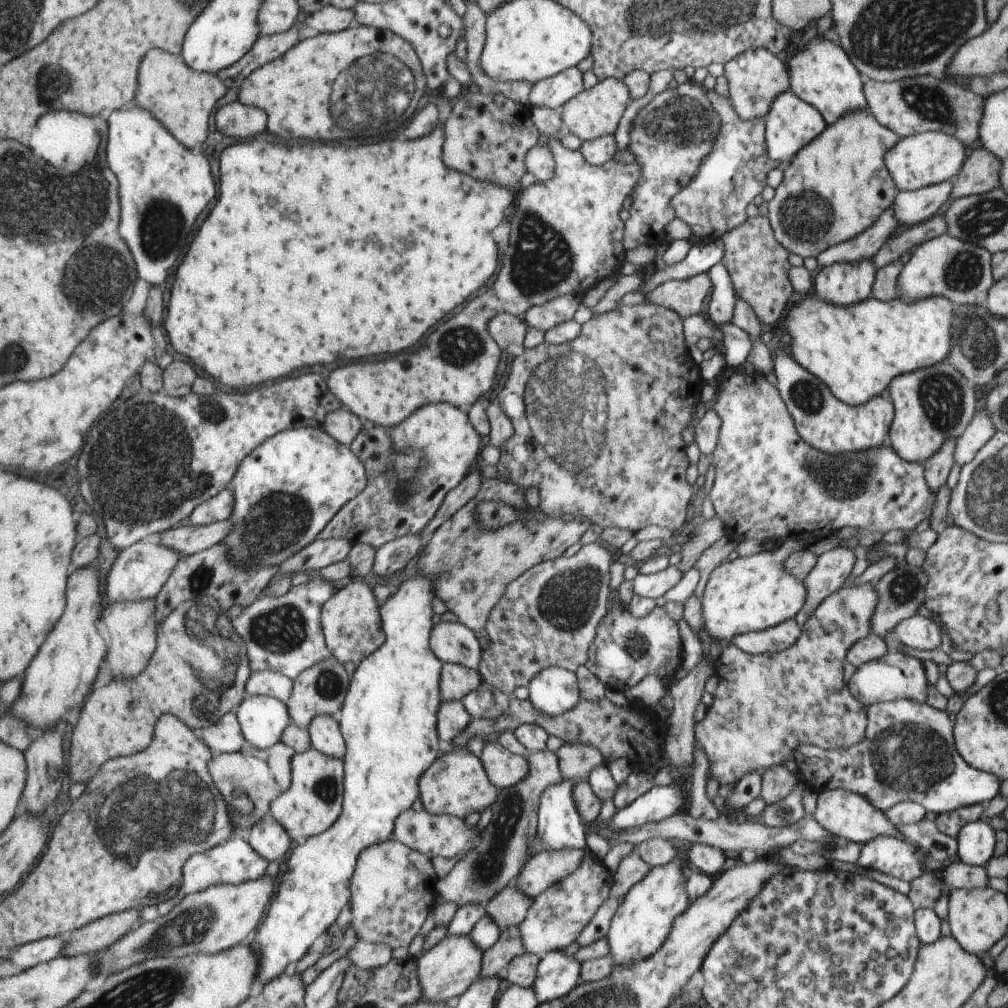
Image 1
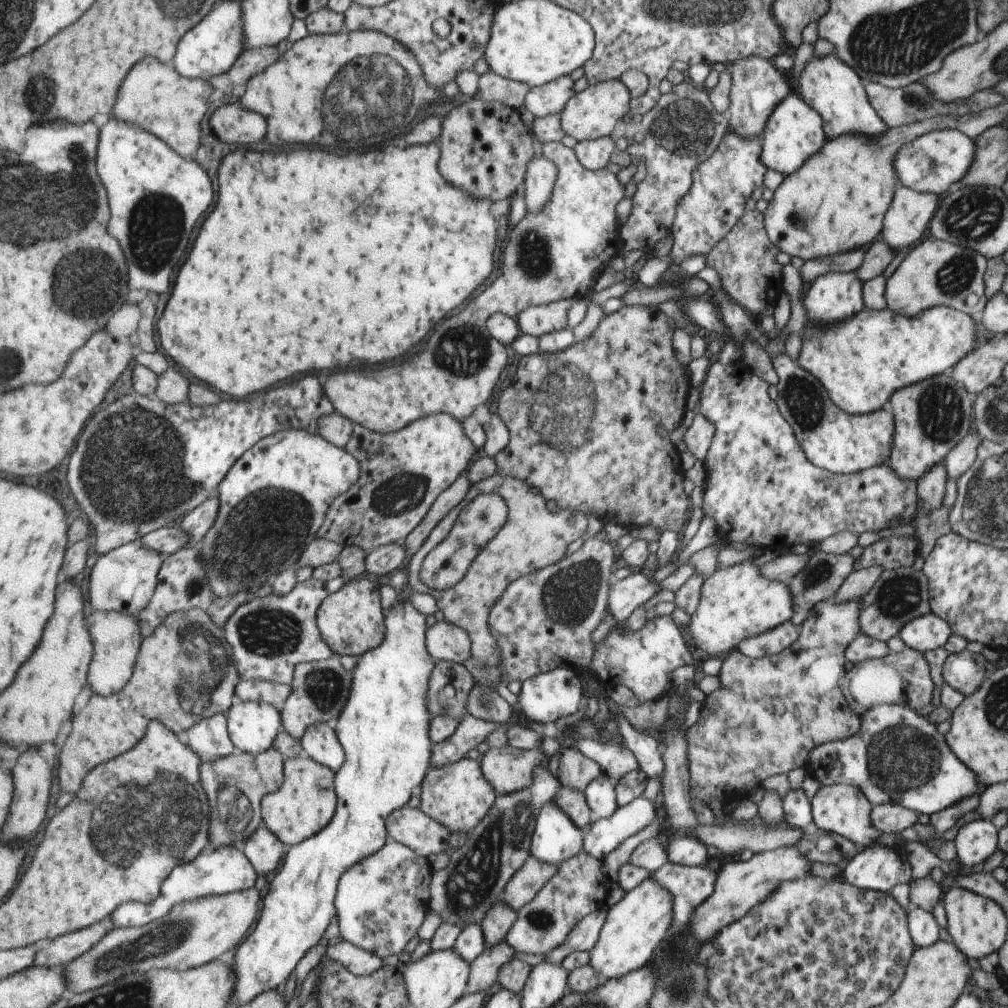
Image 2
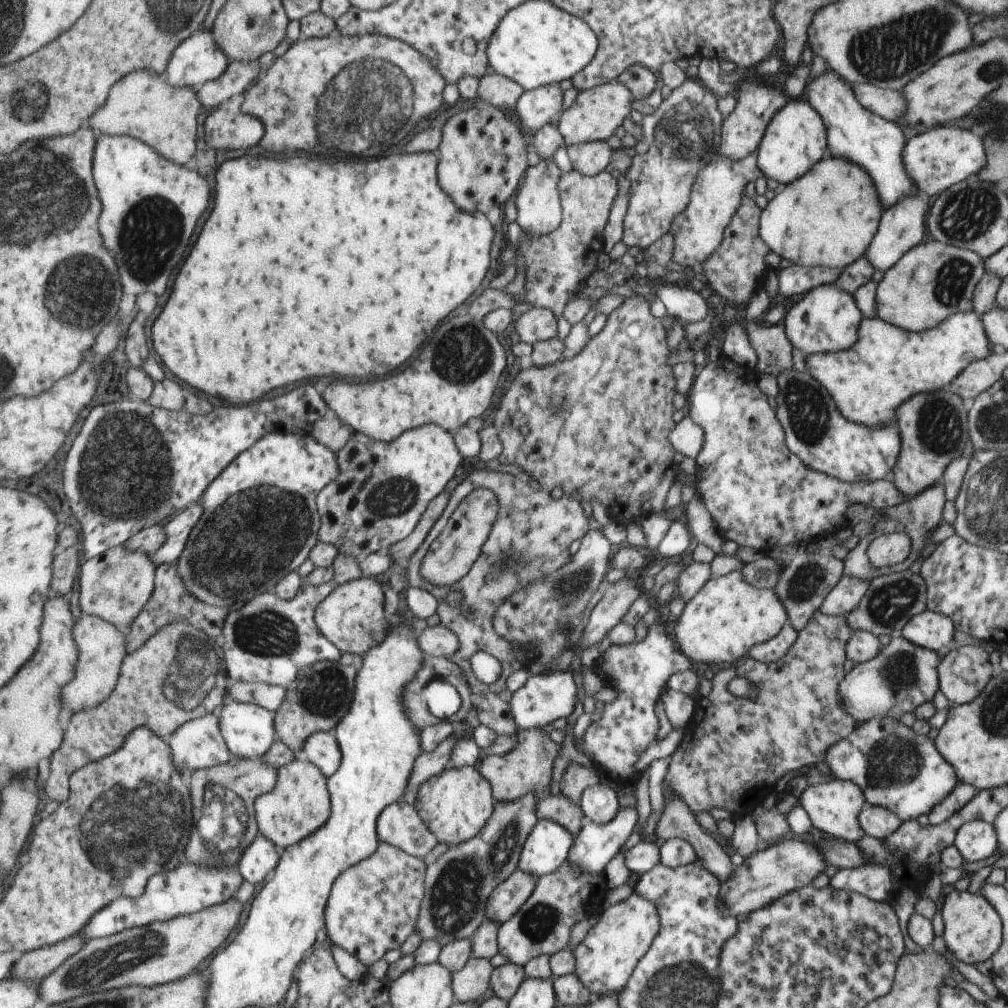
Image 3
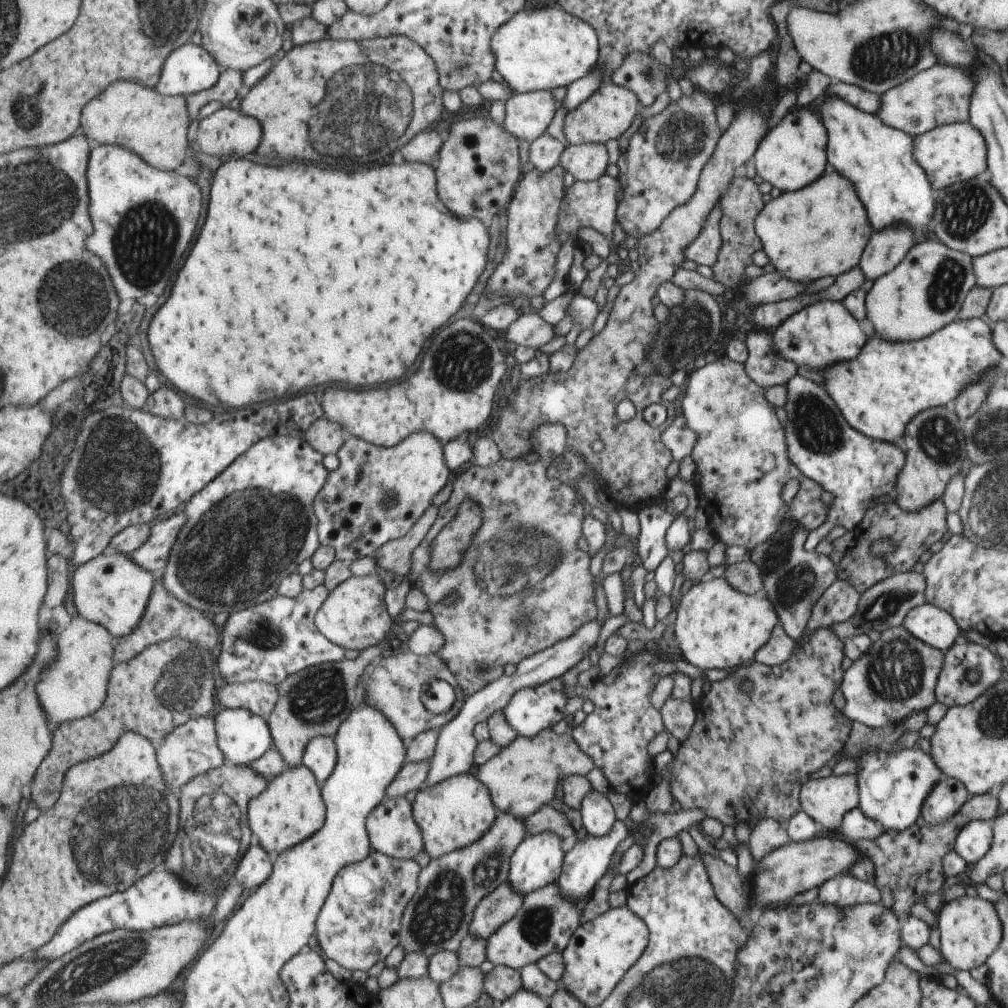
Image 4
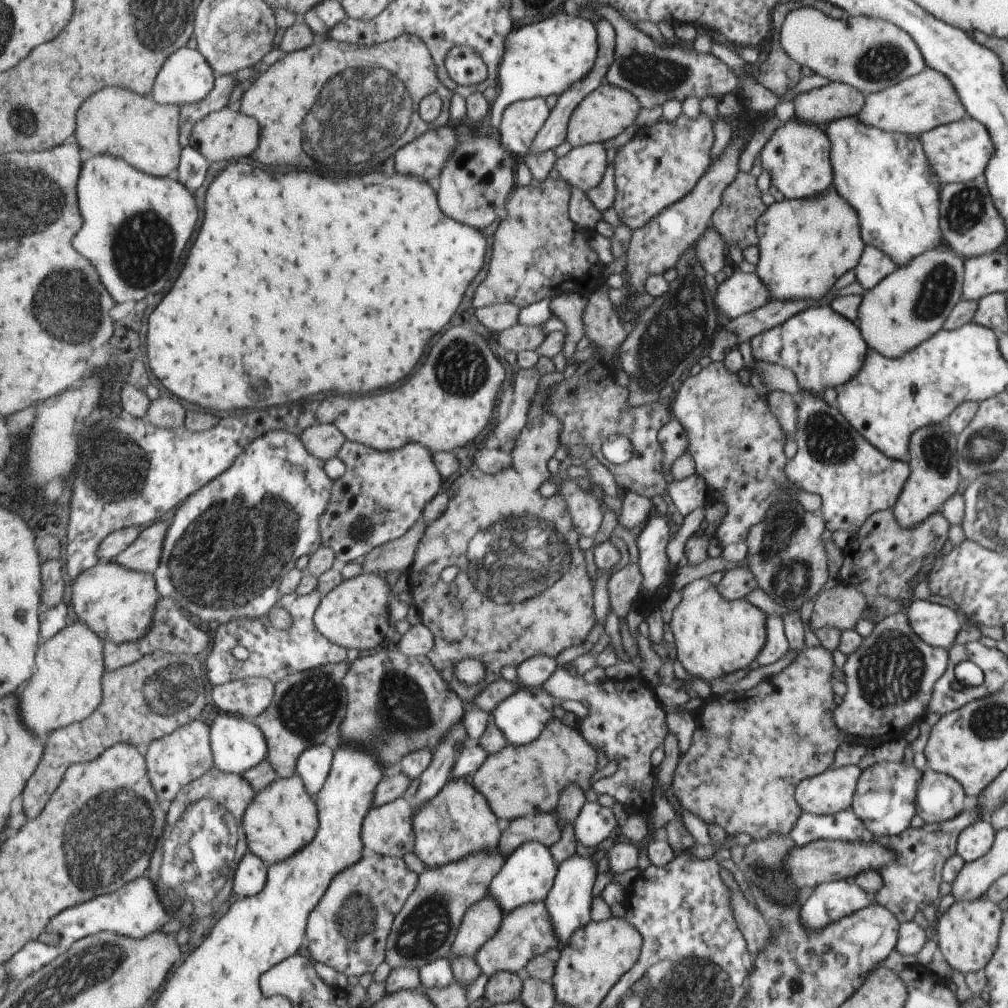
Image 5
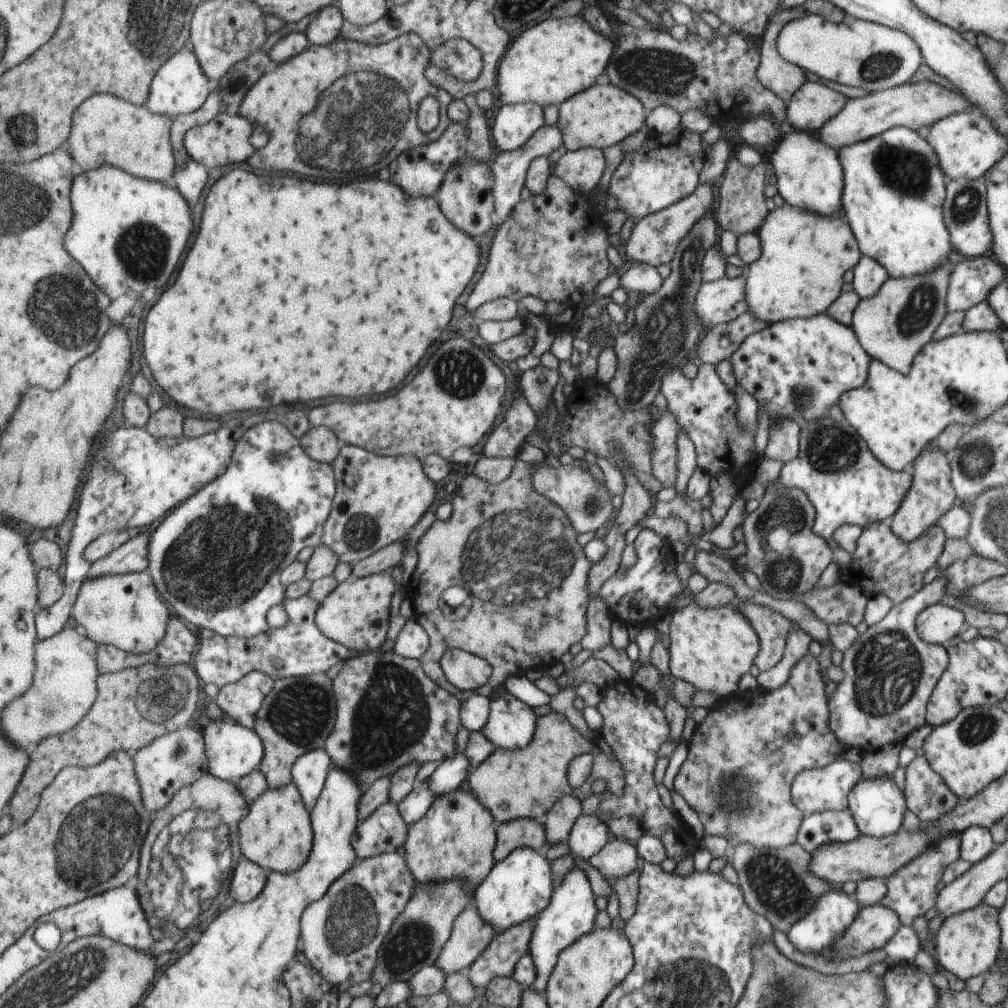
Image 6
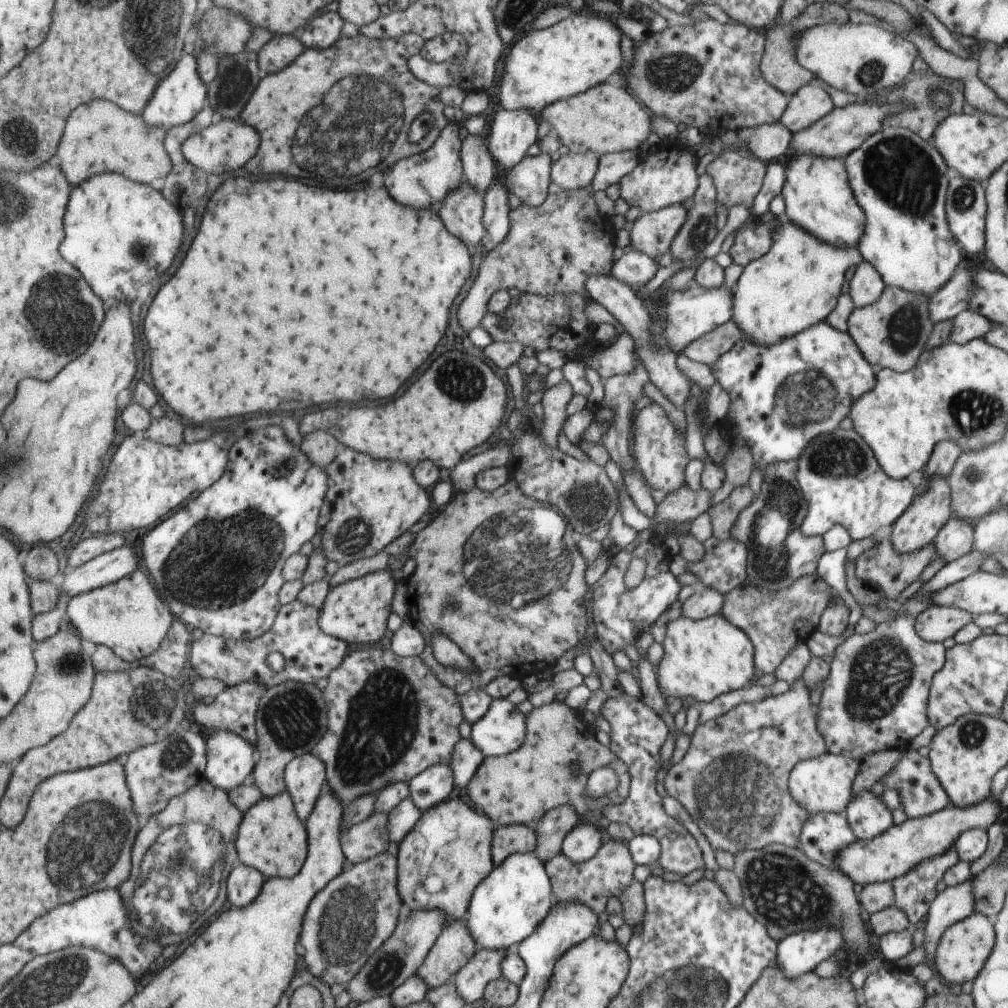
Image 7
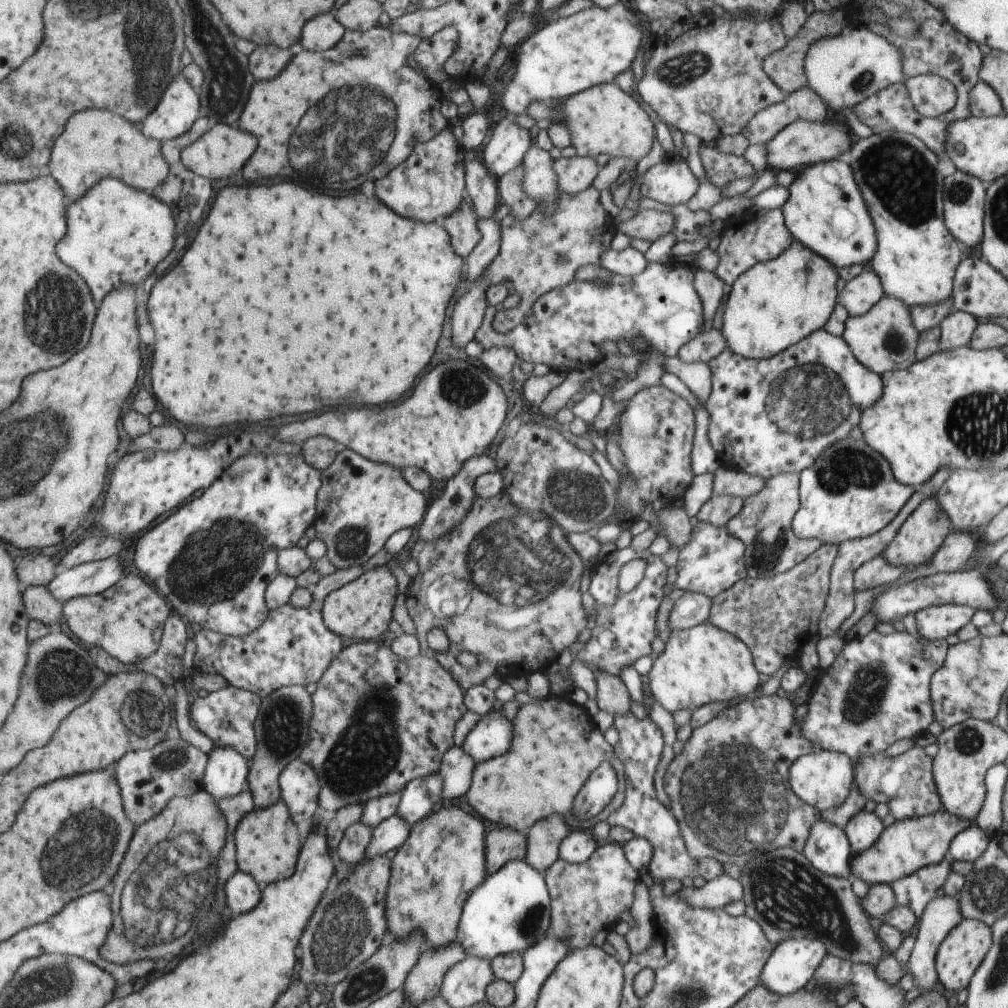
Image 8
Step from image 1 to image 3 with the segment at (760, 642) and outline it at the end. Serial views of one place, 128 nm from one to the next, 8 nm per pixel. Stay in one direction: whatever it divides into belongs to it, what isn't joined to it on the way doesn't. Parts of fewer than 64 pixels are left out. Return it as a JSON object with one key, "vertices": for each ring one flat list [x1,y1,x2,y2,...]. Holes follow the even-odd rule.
{"vertices":[[786,622,782,630,772,639,754,644,749,650,748,656,762,661,763,663,778,662,782,660,792,650,792,646,797,642,799,633,790,622]]}

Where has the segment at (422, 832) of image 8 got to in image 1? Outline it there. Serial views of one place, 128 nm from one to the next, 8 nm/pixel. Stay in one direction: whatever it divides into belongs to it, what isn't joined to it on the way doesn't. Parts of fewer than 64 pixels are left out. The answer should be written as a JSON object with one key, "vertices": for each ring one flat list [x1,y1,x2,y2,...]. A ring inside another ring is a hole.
{"vertices":[[467,746,445,747,442,758,433,763,421,778,423,810,436,815,465,819,472,812,482,813,486,808,493,807,501,796,501,790,489,780,481,756,470,752]]}

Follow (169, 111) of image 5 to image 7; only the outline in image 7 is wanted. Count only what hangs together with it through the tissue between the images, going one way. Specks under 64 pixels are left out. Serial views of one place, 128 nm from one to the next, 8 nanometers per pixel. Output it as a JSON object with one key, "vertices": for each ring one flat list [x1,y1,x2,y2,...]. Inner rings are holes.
{"vertices":[[96,100,88,106,80,106,78,112,74,112,74,116,70,118,70,128,66,130,66,140,62,140,62,148,56,160,66,170,66,176,69,177,74,188,88,182,96,175,114,172,142,184,154,184,160,178,167,179,174,170,173,157,170,156,165,144,168,136,169,131,166,128,150,126,143,114,130,114,110,100]]}

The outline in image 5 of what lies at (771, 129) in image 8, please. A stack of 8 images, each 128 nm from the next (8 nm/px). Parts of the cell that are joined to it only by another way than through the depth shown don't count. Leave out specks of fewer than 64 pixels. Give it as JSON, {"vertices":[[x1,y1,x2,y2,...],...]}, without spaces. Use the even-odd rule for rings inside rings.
{"vertices":[[830,82,794,98,795,117,824,127,834,120,854,117,865,107,867,96,846,83]]}

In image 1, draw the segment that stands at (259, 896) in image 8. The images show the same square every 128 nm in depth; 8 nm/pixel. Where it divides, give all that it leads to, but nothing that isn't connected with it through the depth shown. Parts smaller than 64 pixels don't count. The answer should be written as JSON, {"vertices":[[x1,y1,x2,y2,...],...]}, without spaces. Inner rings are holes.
{"vertices":[[274,817,272,822,261,821,256,824,251,830,249,841,270,862,283,862,294,840,290,832]]}

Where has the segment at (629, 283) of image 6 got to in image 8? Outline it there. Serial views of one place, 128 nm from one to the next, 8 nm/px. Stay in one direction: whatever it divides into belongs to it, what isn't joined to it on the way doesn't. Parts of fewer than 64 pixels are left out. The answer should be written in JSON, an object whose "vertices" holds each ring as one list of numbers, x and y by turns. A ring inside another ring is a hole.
{"vertices":[[611,246,602,255,602,264,606,270,620,276,638,276,649,267,642,252,637,252,634,247,627,246,624,250,617,251]]}

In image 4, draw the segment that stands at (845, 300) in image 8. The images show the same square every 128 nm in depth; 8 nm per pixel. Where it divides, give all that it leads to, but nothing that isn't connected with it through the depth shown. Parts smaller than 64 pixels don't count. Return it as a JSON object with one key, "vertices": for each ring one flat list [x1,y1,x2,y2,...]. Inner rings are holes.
{"vertices":[[908,226,873,233,859,263,866,279,875,281,893,271,916,243,917,233]]}

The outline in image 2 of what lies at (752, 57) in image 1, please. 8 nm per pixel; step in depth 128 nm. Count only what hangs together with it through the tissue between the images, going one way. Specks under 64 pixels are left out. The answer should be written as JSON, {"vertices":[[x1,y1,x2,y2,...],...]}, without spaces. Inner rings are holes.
{"vertices":[[751,57,742,62,727,64,727,70,732,78,730,92,730,107,727,113,729,129,738,137,754,139,763,134,765,125,773,112,790,95,790,88,784,82,784,76,768,62,768,60]]}

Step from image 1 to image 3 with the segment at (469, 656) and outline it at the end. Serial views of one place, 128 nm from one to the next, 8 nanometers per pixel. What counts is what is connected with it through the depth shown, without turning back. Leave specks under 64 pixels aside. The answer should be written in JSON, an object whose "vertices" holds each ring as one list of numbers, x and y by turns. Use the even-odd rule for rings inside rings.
{"vertices":[[441,623,435,626,427,627,417,635,418,645,422,646,422,652,426,652,427,655,433,657,448,657,452,656,452,654,456,654,461,649,461,641,458,636,450,628,442,625]]}

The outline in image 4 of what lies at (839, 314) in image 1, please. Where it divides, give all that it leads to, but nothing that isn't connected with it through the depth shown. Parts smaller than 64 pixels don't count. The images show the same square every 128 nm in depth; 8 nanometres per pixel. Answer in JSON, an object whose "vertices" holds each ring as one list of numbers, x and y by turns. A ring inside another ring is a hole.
{"vertices":[[957,318,953,323,934,332,925,339,912,342,890,342,882,340,882,336,874,335,862,347,861,354,848,362,836,363,821,371,825,388,841,409,845,419,858,432,884,440,890,444,901,444,906,427,914,416,926,408,946,406,954,402,966,386,982,380,990,368,998,367,1003,354,993,340,992,327,980,318]]}

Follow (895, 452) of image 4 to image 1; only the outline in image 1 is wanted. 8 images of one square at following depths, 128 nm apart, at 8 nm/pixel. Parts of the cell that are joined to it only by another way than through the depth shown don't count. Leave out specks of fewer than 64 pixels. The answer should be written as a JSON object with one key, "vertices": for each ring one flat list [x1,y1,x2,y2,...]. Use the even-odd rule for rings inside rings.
{"vertices":[[722,262,716,263,709,271,712,280,712,298,708,306,707,316,717,325,730,323,734,316,736,293,728,270],[781,349,776,350,773,370,778,392,781,393,782,400,796,422,798,434,806,440,806,444,818,448,820,452,842,456,848,456,850,452,881,448,887,444,892,414,896,414,896,408,892,408,892,400,887,393,874,396,868,403,860,406,847,405,834,396,825,381,814,376,791,353]]}

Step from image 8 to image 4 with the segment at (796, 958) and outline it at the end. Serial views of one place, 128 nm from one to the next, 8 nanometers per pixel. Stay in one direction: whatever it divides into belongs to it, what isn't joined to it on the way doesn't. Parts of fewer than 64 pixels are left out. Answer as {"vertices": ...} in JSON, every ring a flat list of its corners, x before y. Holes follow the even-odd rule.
{"vertices":[[848,872,821,884,818,889,818,899,822,903,834,904,840,908,856,906,864,903,880,903,881,889,874,880,858,880]]}

